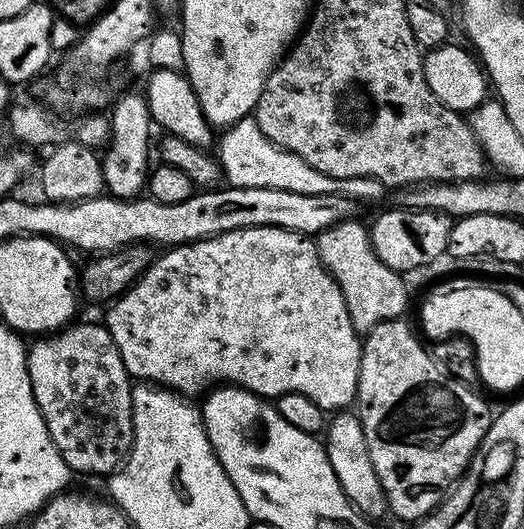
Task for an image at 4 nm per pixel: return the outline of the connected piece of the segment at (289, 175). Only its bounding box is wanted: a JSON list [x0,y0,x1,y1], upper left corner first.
[218,115,386,202]

